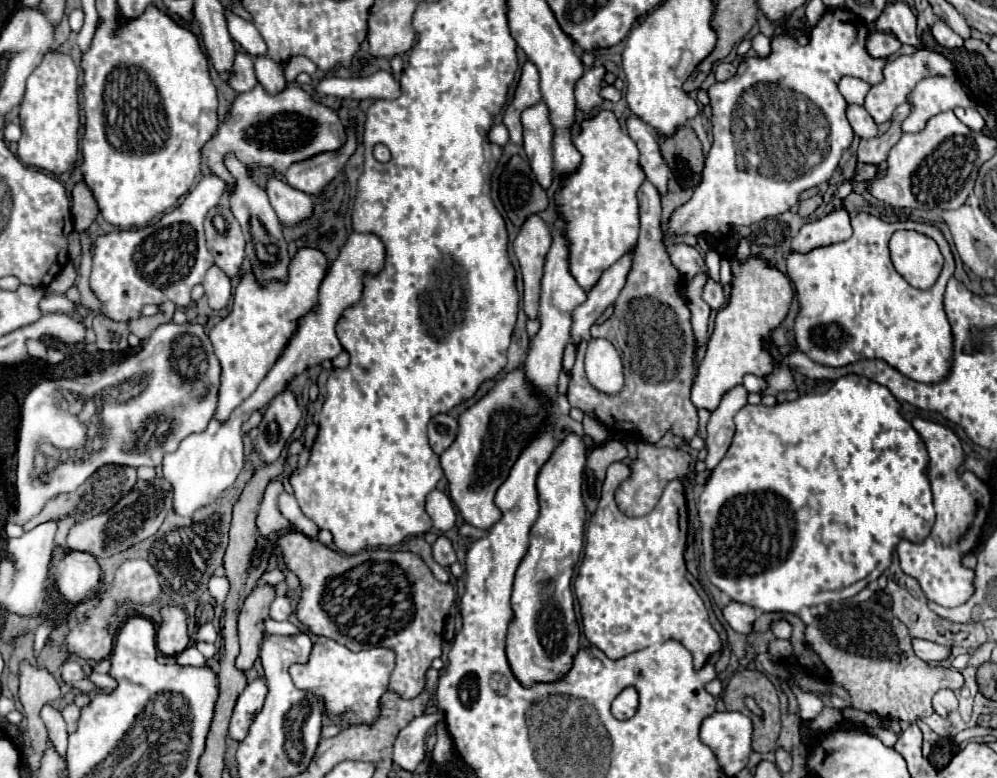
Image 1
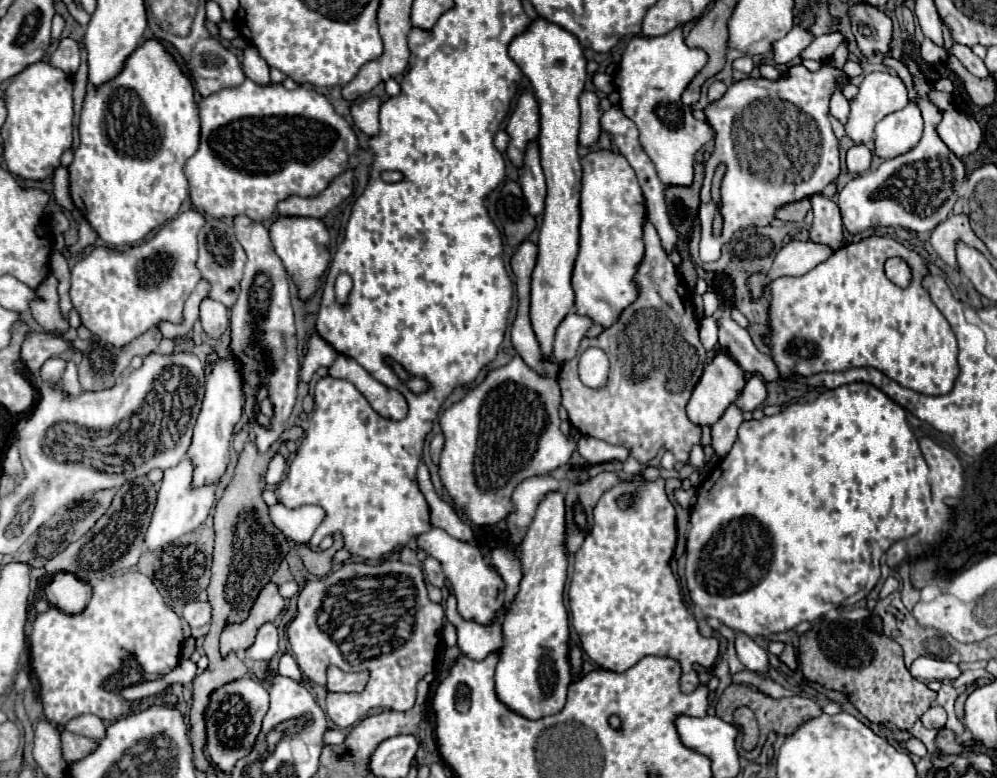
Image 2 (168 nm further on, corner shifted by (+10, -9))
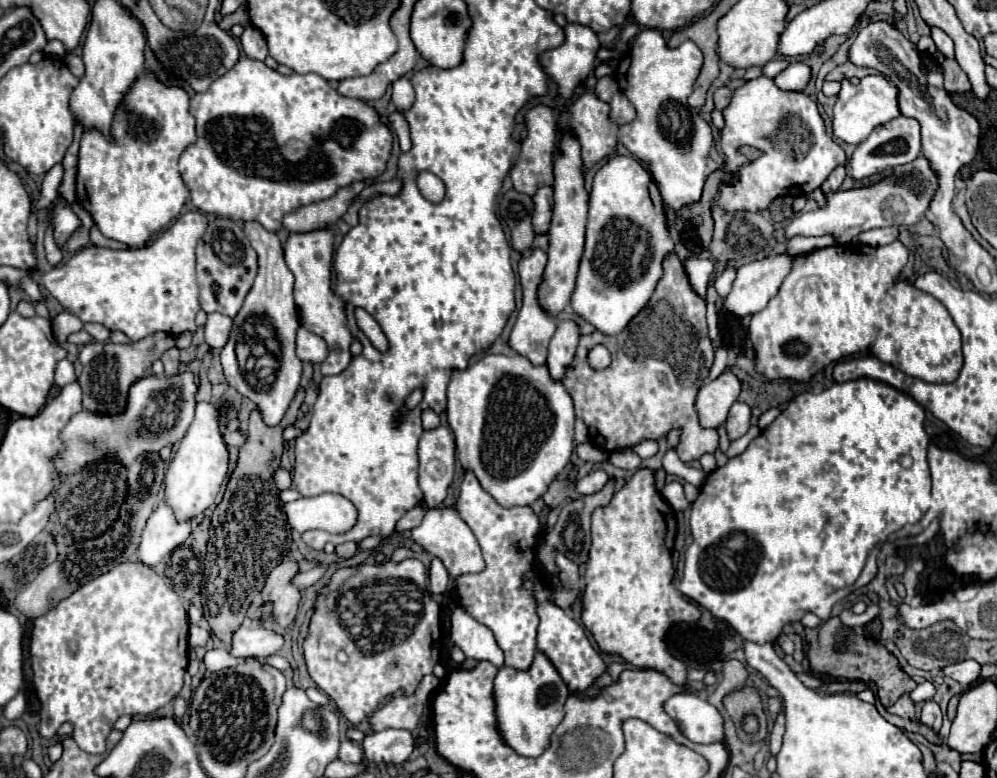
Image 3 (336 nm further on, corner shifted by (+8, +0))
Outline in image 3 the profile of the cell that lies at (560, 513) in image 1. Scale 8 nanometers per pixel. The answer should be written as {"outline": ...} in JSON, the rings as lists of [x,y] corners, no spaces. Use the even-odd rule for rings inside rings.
{"outline":[[[537,651],[529,669],[513,669],[501,667],[495,677],[495,705],[499,717],[499,729],[505,741],[525,757],[537,757],[549,745],[549,737],[555,731],[555,725],[563,719],[565,699],[569,695],[569,687],[563,677],[551,665],[543,651]]]}

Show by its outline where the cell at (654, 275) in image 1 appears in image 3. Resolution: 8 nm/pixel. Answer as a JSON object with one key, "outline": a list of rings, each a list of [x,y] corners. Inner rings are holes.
{"outline":[[[667,253],[667,255],[665,255],[665,259],[663,259],[663,277],[659,279],[659,283],[657,283],[657,287],[655,287],[655,291],[653,291],[653,295],[651,295],[649,303],[641,309],[641,313],[639,313],[639,315],[635,315],[635,317],[629,321],[627,329],[629,329],[629,331],[625,331],[625,329],[623,329],[623,331],[621,331],[619,335],[615,335],[615,337],[603,335],[601,331],[595,331],[595,333],[583,335],[583,337],[579,339],[579,347],[577,347],[575,359],[571,361],[571,365],[567,367],[567,371],[565,371],[565,375],[563,375],[563,385],[565,385],[565,389],[571,393],[571,399],[573,399],[573,403],[575,403],[575,415],[577,415],[577,417],[581,417],[581,419],[585,421],[585,425],[587,425],[587,429],[589,429],[589,439],[591,439],[591,443],[593,443],[593,445],[597,445],[599,449],[607,451],[607,453],[613,453],[613,451],[617,451],[617,449],[631,447],[631,445],[635,445],[635,443],[639,443],[639,441],[643,441],[643,439],[653,439],[653,441],[657,441],[657,439],[665,437],[669,431],[673,431],[673,429],[681,429],[679,445],[675,447],[675,451],[677,451],[677,455],[679,455],[679,459],[681,459],[683,463],[689,463],[689,461],[693,461],[693,459],[699,459],[703,453],[713,453],[713,451],[717,449],[717,445],[719,445],[717,431],[715,431],[715,429],[703,429],[703,427],[699,425],[697,411],[693,409],[697,391],[703,387],[703,383],[707,383],[707,381],[709,381],[709,369],[705,367],[705,353],[707,353],[707,349],[709,349],[709,347],[713,347],[713,345],[711,345],[711,339],[709,339],[709,335],[707,335],[705,301],[703,301],[701,297],[697,297],[697,293],[691,289],[689,279],[687,279],[687,273],[685,273],[685,269],[683,269],[683,265],[681,265],[681,261],[679,261],[677,253]],[[595,343],[605,345],[605,347],[611,351],[611,357],[613,357],[611,365],[609,365],[607,369],[603,369],[603,371],[595,371],[595,369],[591,369],[591,367],[589,367],[589,363],[587,363],[587,351],[589,351]]]}

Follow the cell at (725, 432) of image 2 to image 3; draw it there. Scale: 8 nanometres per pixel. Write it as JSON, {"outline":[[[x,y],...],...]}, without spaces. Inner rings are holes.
{"outline":[[[735,401],[731,405],[731,411],[729,411],[729,417],[725,421],[725,429],[727,429],[727,437],[729,441],[735,441],[739,437],[743,437],[749,429],[749,419],[751,419],[751,409],[749,405],[741,403],[741,401]]]}

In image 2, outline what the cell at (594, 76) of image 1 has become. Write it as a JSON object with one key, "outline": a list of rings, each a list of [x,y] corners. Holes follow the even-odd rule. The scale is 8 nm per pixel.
{"outline":[[[583,92],[579,98],[581,104],[581,130],[579,130],[579,144],[585,148],[591,148],[597,144],[601,126],[599,118],[603,114],[599,106],[599,98],[595,92]]]}

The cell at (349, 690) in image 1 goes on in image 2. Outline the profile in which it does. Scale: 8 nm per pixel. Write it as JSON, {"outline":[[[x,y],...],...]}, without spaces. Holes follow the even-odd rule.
{"outline":[[[329,668],[327,670],[327,688],[333,692],[361,692],[367,684],[367,672],[359,674],[347,674],[339,668]]]}

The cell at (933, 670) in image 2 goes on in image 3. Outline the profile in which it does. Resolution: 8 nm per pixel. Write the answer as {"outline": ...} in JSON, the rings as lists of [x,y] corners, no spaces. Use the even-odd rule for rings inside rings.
{"outline":[[[971,659],[943,667],[943,673],[947,677],[959,681],[963,687],[969,687],[971,683],[975,683],[979,679],[979,671],[981,671],[981,665],[977,661],[971,661]]]}

